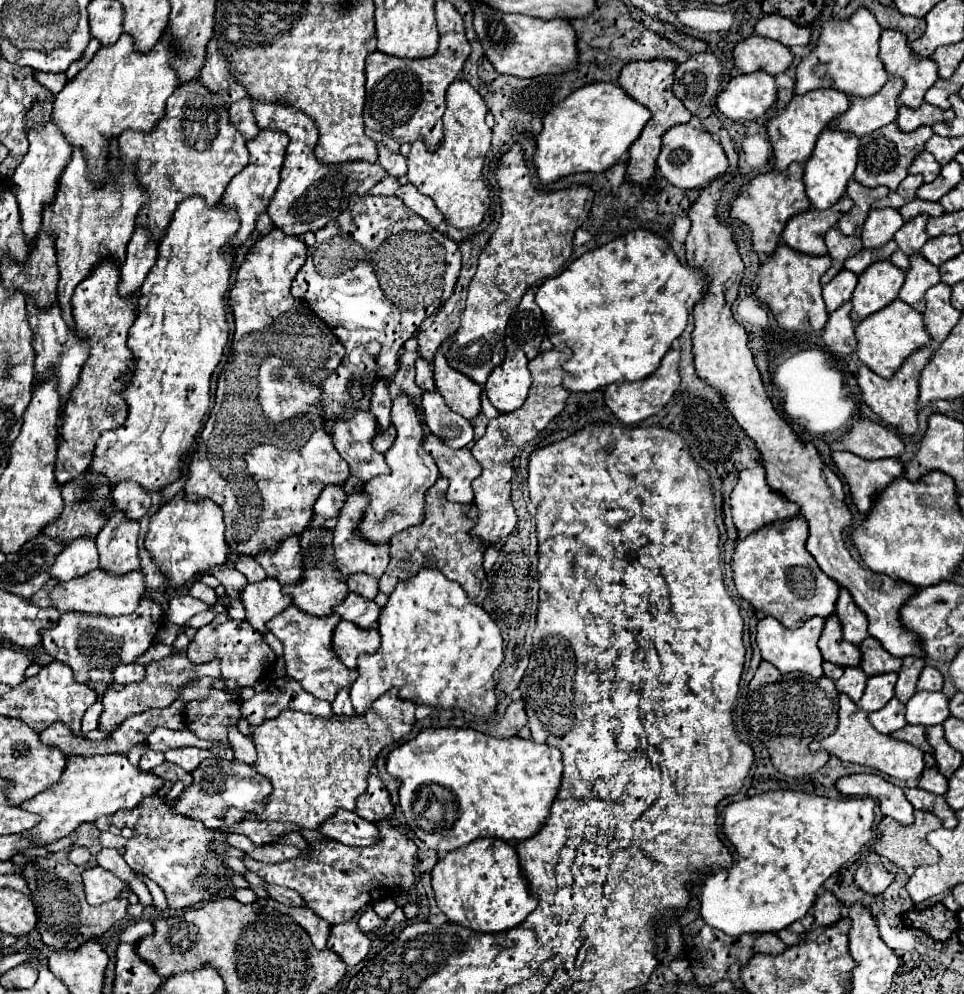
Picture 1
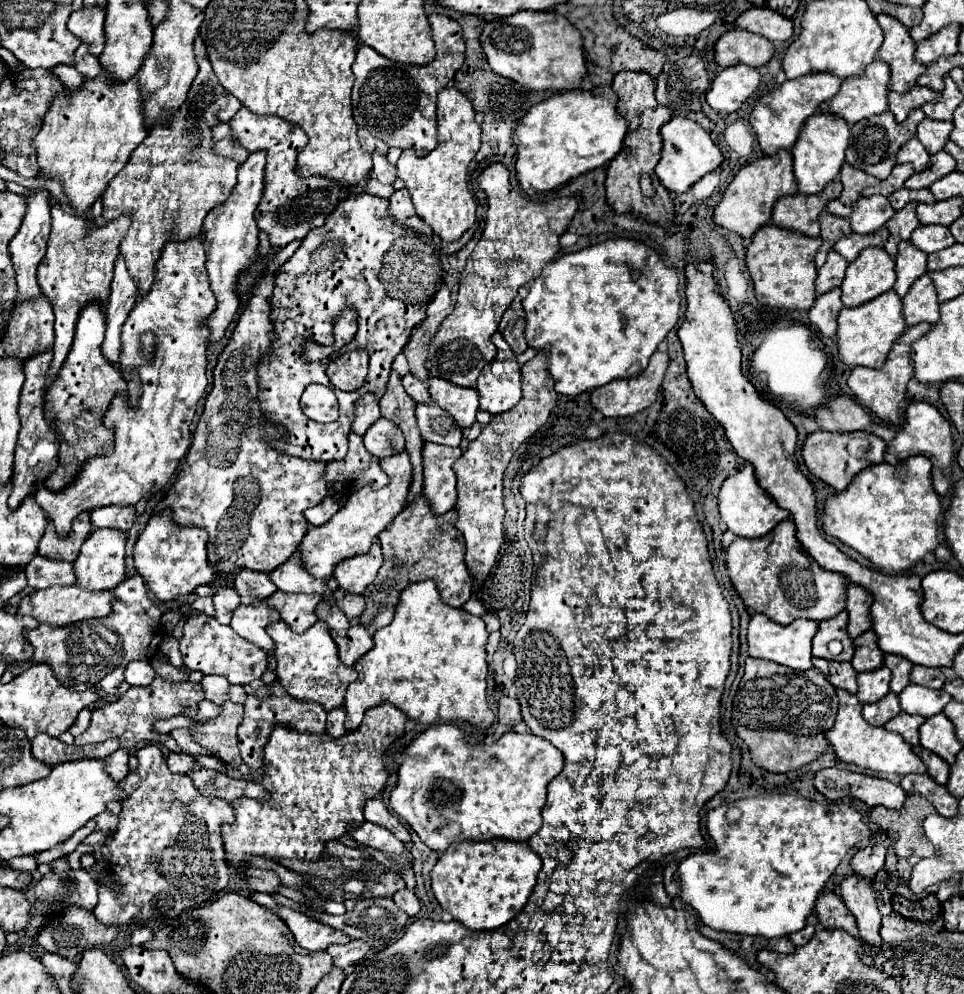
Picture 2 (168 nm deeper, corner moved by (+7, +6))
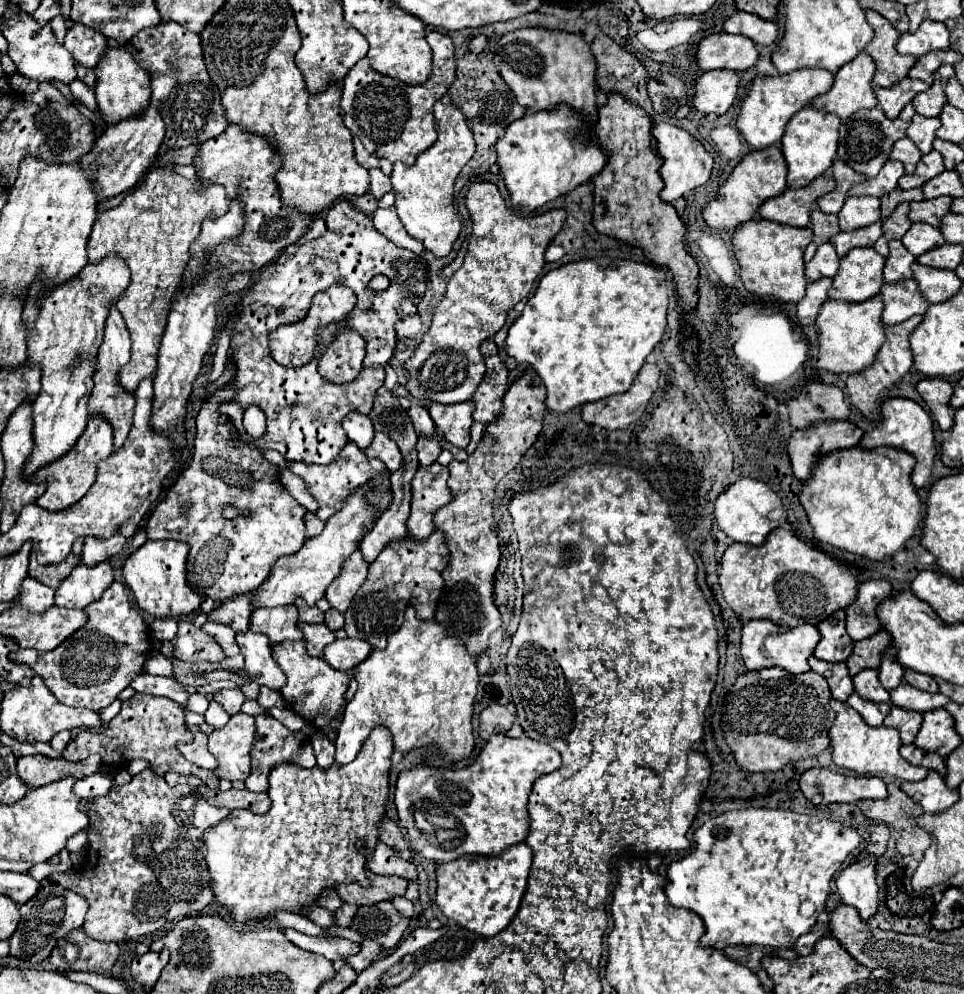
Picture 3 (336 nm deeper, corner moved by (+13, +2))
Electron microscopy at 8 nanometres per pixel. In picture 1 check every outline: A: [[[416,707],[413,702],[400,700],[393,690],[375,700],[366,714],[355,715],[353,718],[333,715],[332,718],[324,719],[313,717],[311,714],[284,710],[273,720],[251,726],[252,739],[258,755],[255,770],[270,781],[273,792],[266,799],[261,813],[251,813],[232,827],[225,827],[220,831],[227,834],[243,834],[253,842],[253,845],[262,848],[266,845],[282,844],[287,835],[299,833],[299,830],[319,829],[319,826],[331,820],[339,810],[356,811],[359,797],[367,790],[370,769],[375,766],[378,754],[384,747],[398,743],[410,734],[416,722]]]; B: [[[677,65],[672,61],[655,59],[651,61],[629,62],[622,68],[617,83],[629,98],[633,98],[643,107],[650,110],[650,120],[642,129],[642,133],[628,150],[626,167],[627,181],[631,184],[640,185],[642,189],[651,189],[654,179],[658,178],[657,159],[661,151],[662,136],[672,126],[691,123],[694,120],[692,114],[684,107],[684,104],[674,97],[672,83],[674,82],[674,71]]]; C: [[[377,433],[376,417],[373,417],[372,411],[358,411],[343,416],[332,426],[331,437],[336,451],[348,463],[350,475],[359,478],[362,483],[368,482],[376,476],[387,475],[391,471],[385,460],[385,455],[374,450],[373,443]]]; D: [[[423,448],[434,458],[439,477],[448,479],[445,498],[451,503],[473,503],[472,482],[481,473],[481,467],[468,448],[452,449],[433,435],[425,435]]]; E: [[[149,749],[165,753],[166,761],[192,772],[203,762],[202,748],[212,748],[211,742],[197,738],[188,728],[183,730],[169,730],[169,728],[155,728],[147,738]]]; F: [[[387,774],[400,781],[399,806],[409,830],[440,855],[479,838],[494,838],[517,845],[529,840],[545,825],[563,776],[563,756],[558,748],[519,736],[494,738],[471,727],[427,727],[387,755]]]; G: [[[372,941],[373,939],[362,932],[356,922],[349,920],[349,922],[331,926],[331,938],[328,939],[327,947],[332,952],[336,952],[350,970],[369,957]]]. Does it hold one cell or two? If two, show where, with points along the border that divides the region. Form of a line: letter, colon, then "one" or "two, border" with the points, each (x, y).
A: one
B: one
C: one
D: one
E: two, border (200, 749), (194, 746), (186, 746), (168, 749), (164, 752)
F: one
G: one

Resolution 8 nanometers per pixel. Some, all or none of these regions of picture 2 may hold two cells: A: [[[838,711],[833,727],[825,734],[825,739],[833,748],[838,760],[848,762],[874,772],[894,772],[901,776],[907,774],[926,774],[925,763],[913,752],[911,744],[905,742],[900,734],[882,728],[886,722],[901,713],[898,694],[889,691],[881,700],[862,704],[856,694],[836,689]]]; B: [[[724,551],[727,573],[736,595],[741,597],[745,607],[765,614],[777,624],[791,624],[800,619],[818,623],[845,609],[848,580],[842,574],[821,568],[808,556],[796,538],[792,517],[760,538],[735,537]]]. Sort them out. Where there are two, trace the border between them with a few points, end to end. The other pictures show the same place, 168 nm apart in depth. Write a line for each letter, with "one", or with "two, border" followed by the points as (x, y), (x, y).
A: two, border (863, 704), (861, 715), (869, 723), (881, 727)
B: one

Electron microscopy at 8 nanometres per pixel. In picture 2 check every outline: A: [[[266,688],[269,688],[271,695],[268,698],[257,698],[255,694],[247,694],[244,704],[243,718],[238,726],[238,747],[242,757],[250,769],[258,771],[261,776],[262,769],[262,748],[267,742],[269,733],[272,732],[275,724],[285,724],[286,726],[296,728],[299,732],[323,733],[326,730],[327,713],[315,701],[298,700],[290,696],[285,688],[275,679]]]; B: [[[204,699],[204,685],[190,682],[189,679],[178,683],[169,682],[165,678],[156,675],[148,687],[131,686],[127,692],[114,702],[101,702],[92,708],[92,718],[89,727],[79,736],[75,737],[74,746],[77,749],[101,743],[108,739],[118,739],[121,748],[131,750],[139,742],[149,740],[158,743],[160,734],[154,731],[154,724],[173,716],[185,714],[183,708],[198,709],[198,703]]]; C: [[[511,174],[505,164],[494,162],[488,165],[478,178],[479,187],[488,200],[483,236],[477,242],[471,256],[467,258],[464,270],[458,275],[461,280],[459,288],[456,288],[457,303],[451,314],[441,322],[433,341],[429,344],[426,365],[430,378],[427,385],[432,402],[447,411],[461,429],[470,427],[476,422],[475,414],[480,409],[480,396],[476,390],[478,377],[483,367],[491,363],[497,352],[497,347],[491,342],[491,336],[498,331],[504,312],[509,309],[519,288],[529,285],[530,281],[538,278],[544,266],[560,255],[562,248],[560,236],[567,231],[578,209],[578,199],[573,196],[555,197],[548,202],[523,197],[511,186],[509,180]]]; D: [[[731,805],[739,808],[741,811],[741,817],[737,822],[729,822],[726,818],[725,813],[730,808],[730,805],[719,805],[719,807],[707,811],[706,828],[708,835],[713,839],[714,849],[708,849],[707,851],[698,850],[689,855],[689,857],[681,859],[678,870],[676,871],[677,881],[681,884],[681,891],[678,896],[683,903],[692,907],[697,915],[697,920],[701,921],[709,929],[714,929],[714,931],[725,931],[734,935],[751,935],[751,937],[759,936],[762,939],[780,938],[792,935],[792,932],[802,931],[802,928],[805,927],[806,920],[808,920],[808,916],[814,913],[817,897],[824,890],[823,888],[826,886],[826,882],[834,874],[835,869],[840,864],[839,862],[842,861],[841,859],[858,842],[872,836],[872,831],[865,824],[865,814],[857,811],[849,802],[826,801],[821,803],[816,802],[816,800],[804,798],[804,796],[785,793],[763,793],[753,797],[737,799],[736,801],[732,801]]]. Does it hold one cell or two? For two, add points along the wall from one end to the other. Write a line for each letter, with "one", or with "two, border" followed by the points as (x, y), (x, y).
A: one
B: one
C: two, border (430, 377), (444, 378), (458, 386), (475, 387)
D: one

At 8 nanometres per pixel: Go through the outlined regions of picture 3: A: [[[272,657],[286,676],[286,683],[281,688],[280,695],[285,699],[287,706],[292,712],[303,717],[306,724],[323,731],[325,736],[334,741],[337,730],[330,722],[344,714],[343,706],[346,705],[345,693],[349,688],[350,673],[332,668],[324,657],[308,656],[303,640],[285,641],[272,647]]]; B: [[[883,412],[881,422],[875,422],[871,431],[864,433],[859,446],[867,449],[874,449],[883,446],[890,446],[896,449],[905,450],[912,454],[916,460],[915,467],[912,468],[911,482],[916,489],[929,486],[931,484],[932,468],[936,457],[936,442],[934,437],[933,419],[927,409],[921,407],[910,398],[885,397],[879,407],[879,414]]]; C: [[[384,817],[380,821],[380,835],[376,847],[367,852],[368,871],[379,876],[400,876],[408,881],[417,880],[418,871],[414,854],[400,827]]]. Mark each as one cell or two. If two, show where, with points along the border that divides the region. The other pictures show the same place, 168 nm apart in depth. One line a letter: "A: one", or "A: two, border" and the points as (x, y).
A: one
B: one
C: two, border (380, 842), (382, 841), (403, 859), (413, 860)

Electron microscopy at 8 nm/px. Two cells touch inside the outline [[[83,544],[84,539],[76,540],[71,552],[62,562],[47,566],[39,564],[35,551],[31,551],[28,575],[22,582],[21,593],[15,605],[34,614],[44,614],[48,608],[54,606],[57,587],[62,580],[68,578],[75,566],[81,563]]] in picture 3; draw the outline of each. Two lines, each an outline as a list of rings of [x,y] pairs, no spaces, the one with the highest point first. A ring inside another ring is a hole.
[[[84,539],[76,540],[76,542],[73,543],[71,552],[69,552],[62,562],[47,566],[39,564],[36,559],[35,551],[31,551],[28,564],[28,575],[34,580],[38,580],[40,584],[45,584],[49,586],[49,588],[57,591],[57,587],[61,584],[62,580],[68,578],[75,566],[81,563],[83,544]]]
[[[27,575],[22,582],[20,596],[15,602],[16,606],[25,609],[26,612],[44,614],[48,608],[54,606],[55,590],[45,584],[40,584]]]

